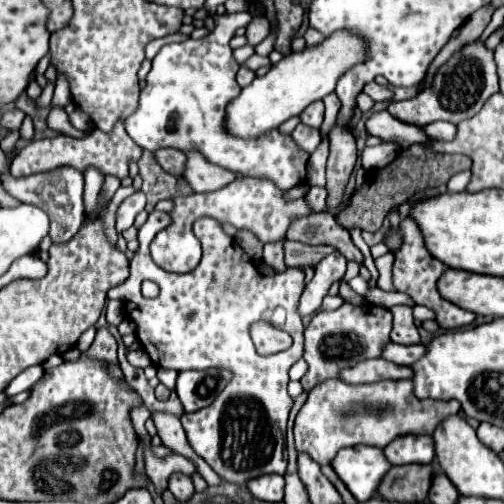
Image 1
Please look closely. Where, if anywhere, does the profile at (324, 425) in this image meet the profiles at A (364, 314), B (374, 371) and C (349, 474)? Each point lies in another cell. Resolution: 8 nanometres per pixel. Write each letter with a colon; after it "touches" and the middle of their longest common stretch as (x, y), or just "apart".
A: touches (321, 381)
B: touches (371, 382)
C: touches (356, 445)

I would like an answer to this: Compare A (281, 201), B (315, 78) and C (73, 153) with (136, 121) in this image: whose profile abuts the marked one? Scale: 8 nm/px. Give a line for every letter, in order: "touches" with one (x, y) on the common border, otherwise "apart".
A: touches (267, 179)
B: touches (235, 136)
C: touches (130, 137)

